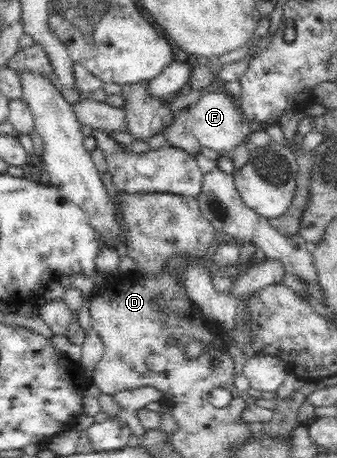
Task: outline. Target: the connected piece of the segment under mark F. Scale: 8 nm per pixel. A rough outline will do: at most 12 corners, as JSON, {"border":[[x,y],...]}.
{"border":[[227,93],[201,95],[189,113],[201,146],[223,154],[246,125]]}

